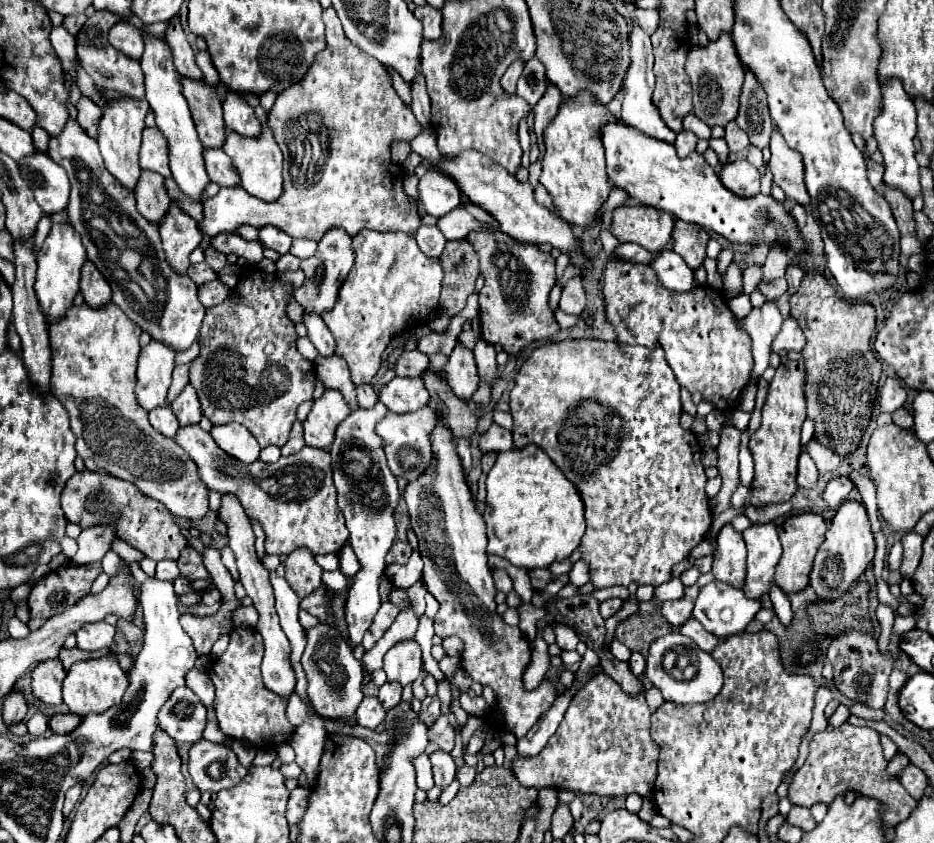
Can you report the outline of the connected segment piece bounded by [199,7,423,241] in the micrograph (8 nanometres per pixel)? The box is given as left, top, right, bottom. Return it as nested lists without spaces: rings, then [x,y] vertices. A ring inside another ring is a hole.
[[[333,7],[323,11],[323,23],[327,35],[327,49],[317,55],[315,63],[299,83],[295,83],[285,93],[277,95],[267,117],[275,141],[285,155],[283,163],[285,193],[281,195],[279,201],[265,203],[257,197],[251,197],[243,187],[219,189],[215,197],[203,201],[203,219],[199,223],[201,233],[215,237],[225,231],[235,233],[241,225],[253,225],[257,229],[273,225],[291,237],[319,241],[333,227],[341,227],[351,237],[355,237],[361,229],[373,229],[381,233],[385,231],[407,233],[421,225],[417,205],[413,205],[403,191],[403,179],[405,179],[403,171],[399,171],[397,165],[393,171],[391,143],[411,141],[421,133],[423,127],[411,113],[411,107],[407,107],[397,97],[387,69],[375,57],[363,53],[361,49],[351,45],[351,41],[347,41],[341,21]],[[289,143],[295,143],[295,155],[299,157],[297,163],[291,159]]]

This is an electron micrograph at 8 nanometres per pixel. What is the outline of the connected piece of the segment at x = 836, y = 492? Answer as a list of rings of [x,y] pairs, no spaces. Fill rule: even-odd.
[[[837,477],[837,479],[831,479],[825,487],[825,493],[823,493],[823,499],[827,501],[829,509],[839,509],[841,503],[847,501],[847,495],[851,493],[855,485],[847,479],[847,477]]]

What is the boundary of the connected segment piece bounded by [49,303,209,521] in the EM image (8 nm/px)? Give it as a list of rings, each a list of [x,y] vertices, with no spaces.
[[[109,303],[103,309],[91,309],[89,305],[73,307],[55,325],[49,325],[51,335],[51,395],[59,399],[71,417],[71,431],[77,439],[75,449],[81,459],[93,459],[99,469],[113,477],[133,483],[143,495],[163,503],[175,517],[199,521],[209,511],[209,489],[199,481],[197,465],[175,443],[175,439],[163,437],[155,431],[147,419],[147,411],[135,401],[135,369],[141,351],[141,329],[123,311]]]

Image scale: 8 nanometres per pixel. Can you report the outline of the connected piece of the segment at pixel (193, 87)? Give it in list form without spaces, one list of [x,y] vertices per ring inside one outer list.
[[[181,79],[181,85],[203,147],[223,147],[227,129],[217,91],[211,85],[193,79]]]

